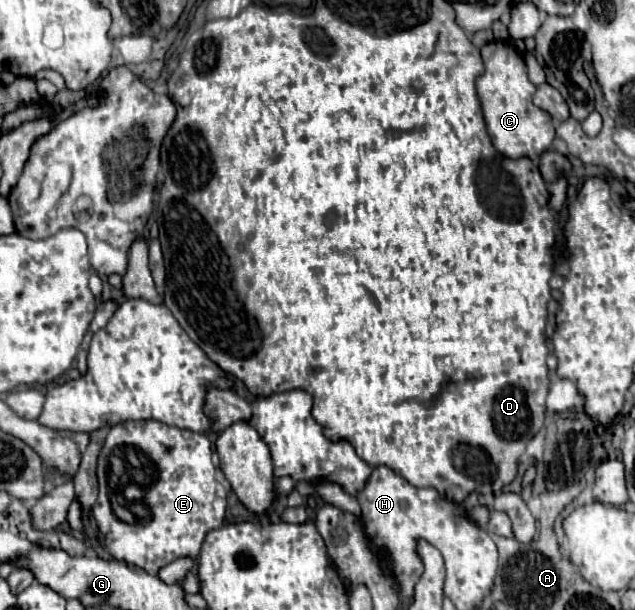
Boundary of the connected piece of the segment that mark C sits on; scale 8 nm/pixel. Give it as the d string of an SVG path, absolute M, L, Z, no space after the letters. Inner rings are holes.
M492 41L482 47L482 61L486 69L476 79L476 91L494 147L510 159L528 157L532 161L538 161L538 157L554 141L554 125L552 117L532 103L536 87L528 79L524 59L504 41Z

